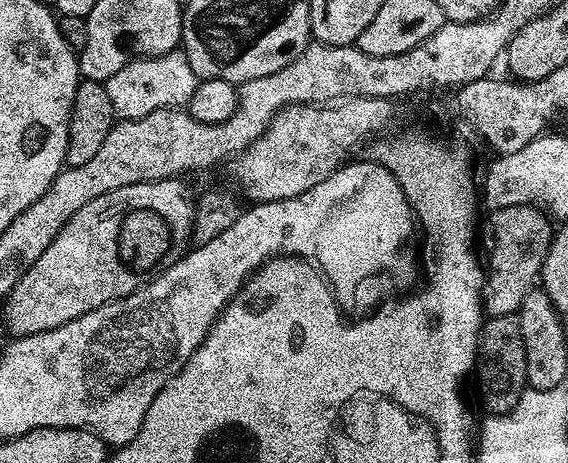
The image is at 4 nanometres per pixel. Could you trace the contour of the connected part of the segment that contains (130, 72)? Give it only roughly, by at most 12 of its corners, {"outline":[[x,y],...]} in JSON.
{"outline":[[186,55],[132,59],[105,84],[116,118],[186,106]]}

